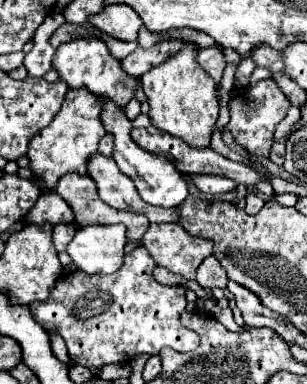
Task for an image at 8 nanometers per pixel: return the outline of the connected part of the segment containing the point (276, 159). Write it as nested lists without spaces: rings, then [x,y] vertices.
[[[290,133],[282,139],[282,141],[276,141],[274,145],[272,145],[272,149],[270,149],[270,161],[272,163],[276,163],[276,165],[282,165],[284,163],[284,155],[286,155],[286,151],[284,151],[284,147],[286,147],[286,139],[290,137]]]

